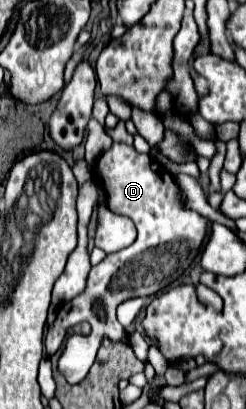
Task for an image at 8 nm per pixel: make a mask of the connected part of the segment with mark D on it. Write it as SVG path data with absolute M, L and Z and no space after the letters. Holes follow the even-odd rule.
M113 143L109 151L105 151L97 163L95 169L97 179L107 191L109 197L109 209L117 215L129 217L137 227L137 239L131 247L107 255L99 265L95 265L89 273L87 289L77 295L73 301L63 303L57 309L57 321L49 327L45 335L45 351L47 357L51 357L67 337L67 331L87 321L91 325L91 359L85 359L83 377L89 373L91 365L95 363L97 351L101 347L101 341L107 337L111 341L123 341L127 337L125 327L117 321L115 309L119 303L131 299L131 297L149 297L157 291L165 289L169 285L169 269L187 269L193 259L197 257L201 245L205 243L207 231L209 231L209 219L201 217L197 211L187 209L185 201L179 193L179 185L175 177L161 167L151 155L141 155L129 145ZM93 299L103 299L107 309L107 321L101 323L93 313Z

